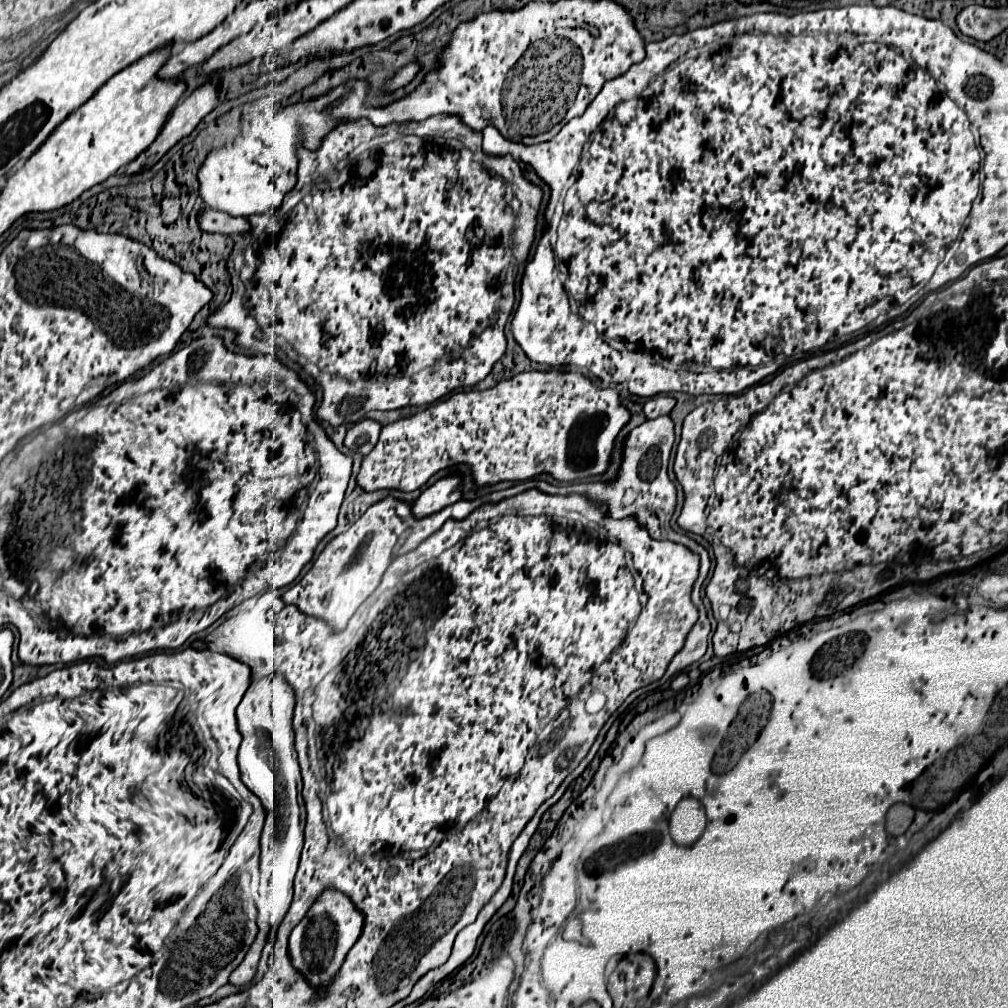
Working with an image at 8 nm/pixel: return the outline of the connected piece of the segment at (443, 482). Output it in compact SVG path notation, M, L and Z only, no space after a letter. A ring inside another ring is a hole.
M449 475L427 487L419 499L413 503L411 511L415 519L423 519L427 515L433 515L447 505L453 505L461 499L461 479L459 475Z

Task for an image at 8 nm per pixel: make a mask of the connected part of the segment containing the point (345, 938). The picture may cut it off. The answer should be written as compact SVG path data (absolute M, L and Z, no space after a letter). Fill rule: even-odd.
M327 887L317 901L309 907L307 915L295 925L295 929L289 935L289 957L291 965L297 973L301 973L307 983L319 991L319 997L323 991L333 983L335 975L339 973L347 951L357 943L359 935L363 931L363 913L353 905L353 901L333 889Z

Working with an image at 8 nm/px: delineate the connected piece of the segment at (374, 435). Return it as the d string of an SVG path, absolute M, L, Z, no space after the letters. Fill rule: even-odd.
M363 419L347 429L345 447L349 447L351 451L357 451L361 455L367 455L377 443L379 431L381 431L381 423L377 423L373 419Z

